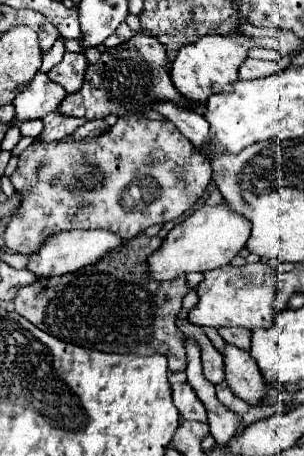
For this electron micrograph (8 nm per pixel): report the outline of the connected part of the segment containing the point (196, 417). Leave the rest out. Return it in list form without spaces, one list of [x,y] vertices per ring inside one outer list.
[[[170,373],[170,387],[174,405],[180,411],[182,419],[188,421],[206,421],[206,409],[202,401],[196,397],[194,389],[186,381],[186,373]]]

